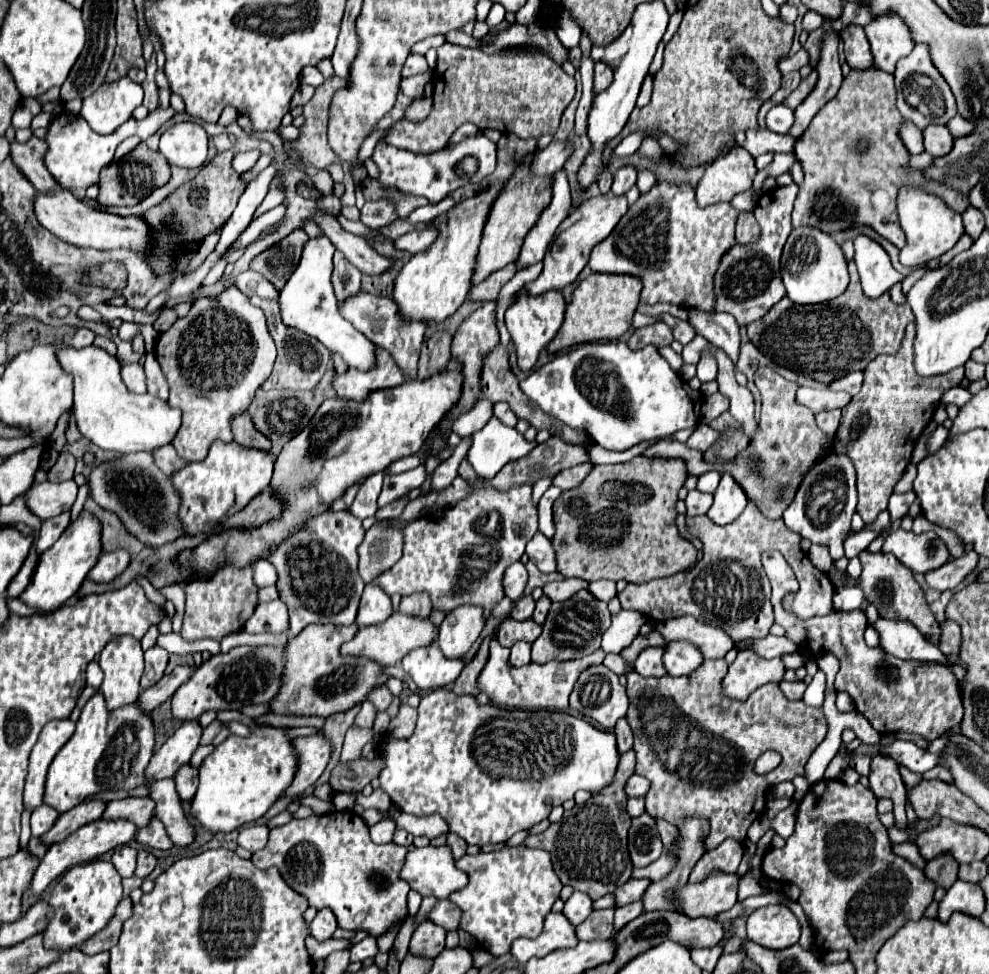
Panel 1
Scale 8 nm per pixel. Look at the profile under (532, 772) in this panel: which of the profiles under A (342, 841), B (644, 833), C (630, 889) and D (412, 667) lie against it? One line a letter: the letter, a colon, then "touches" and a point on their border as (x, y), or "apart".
A: apart
B: apart
C: apart
D: touches (433, 689)

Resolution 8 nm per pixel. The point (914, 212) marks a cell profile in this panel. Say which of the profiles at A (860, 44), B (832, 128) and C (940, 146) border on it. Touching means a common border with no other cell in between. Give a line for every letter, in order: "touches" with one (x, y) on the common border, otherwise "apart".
A: apart
B: touches (927, 193)
C: apart

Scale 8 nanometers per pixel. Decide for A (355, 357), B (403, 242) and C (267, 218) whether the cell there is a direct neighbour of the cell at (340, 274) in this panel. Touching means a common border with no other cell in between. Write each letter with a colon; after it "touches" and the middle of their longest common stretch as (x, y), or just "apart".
A: touches (331, 276)
B: apart
C: apart

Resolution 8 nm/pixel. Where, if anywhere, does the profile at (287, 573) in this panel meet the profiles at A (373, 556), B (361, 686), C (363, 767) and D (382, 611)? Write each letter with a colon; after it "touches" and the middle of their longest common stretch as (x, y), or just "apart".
A: touches (358, 561)
B: touches (322, 623)
C: apart
D: touches (359, 602)

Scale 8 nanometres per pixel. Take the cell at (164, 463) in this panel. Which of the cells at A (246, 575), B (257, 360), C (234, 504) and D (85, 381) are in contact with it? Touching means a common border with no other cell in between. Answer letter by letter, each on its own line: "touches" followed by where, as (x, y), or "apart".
A: apart
B: touches (177, 452)
C: touches (178, 469)
D: touches (159, 446)

